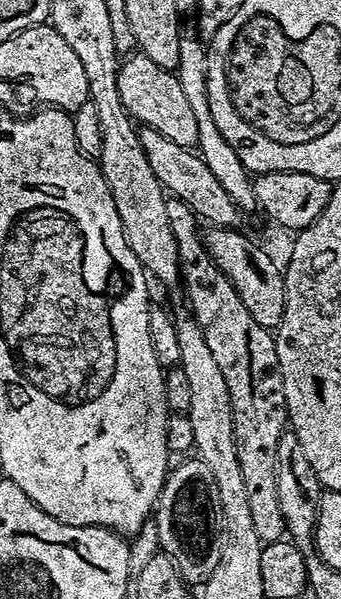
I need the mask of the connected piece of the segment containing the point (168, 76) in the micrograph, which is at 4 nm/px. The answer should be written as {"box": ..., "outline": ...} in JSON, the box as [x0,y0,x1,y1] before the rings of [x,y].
{"box":[117,54,199,149],"outline":[[[129,54],[120,61],[117,85],[123,106],[138,125],[155,129],[185,149],[196,145],[199,125],[195,122],[191,102],[187,102],[187,97],[183,95],[183,86],[179,86],[176,75],[170,69],[161,68],[144,54]]]}

